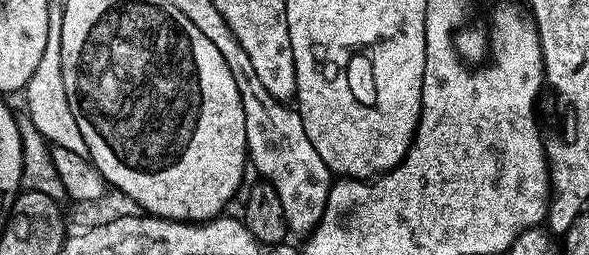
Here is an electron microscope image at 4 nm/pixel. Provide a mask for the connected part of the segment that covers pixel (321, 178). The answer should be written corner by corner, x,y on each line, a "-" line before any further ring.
233,48
233,52
225,55
225,64
229,64
229,72
233,72
233,84
237,84
237,93
241,96
245,112
245,136
250,165
255,165
259,173
256,175
262,181
273,184
281,200
281,208
285,208
288,231
292,235
306,236
323,218
333,175
325,160
321,160
317,148
313,148
298,109
274,98
269,88
261,84
261,76
257,76
245,48

